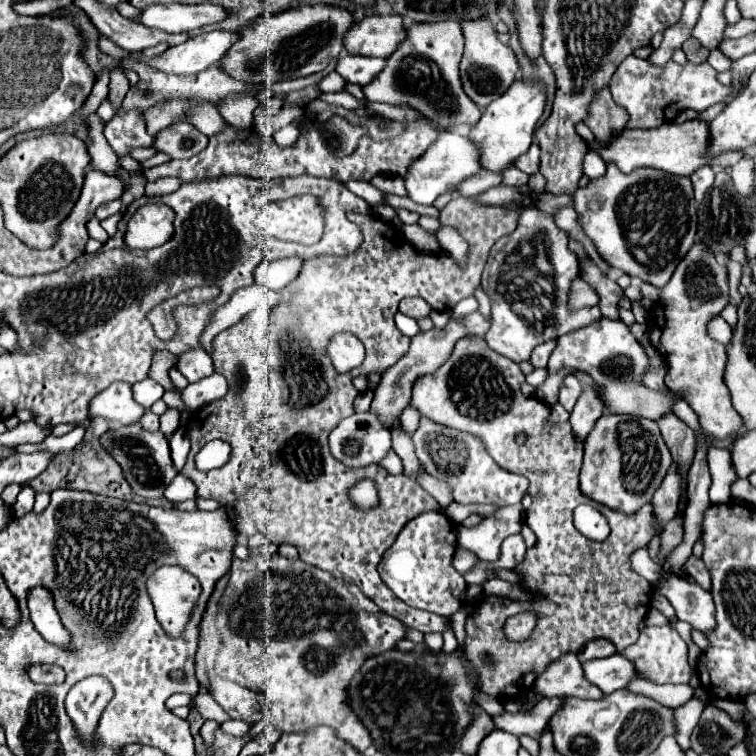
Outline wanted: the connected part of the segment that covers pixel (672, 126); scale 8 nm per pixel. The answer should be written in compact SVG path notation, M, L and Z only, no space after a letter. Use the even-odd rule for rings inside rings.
M700 117L684 123L664 123L654 129L622 129L608 147L596 147L594 143L588 143L588 147L600 153L604 161L614 161L624 173L630 173L636 167L654 167L674 175L692 175L704 165L720 169L732 167L744 157L744 151L726 151L710 157L710 121L704 121Z

